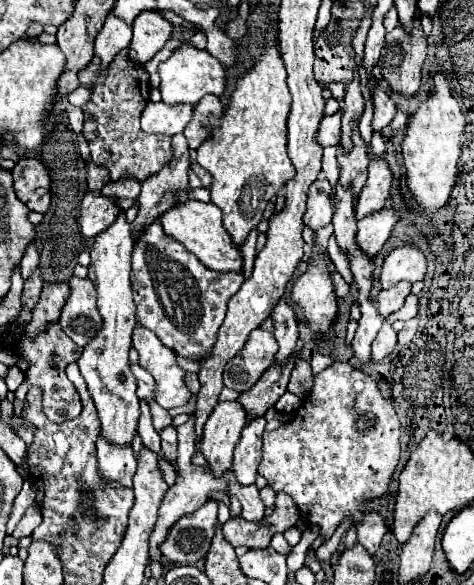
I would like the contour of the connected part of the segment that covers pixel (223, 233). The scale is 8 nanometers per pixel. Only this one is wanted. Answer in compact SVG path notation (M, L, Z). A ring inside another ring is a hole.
M188 200L182 206L174 206L170 208L162 218L162 228L168 236L180 240L194 256L198 256L198 260L202 264L206 264L212 270L218 272L240 272L242 270L242 248L238 244L234 244L232 236L228 234L228 230L222 224L222 210L218 206L214 206L212 202L200 202L200 200Z

